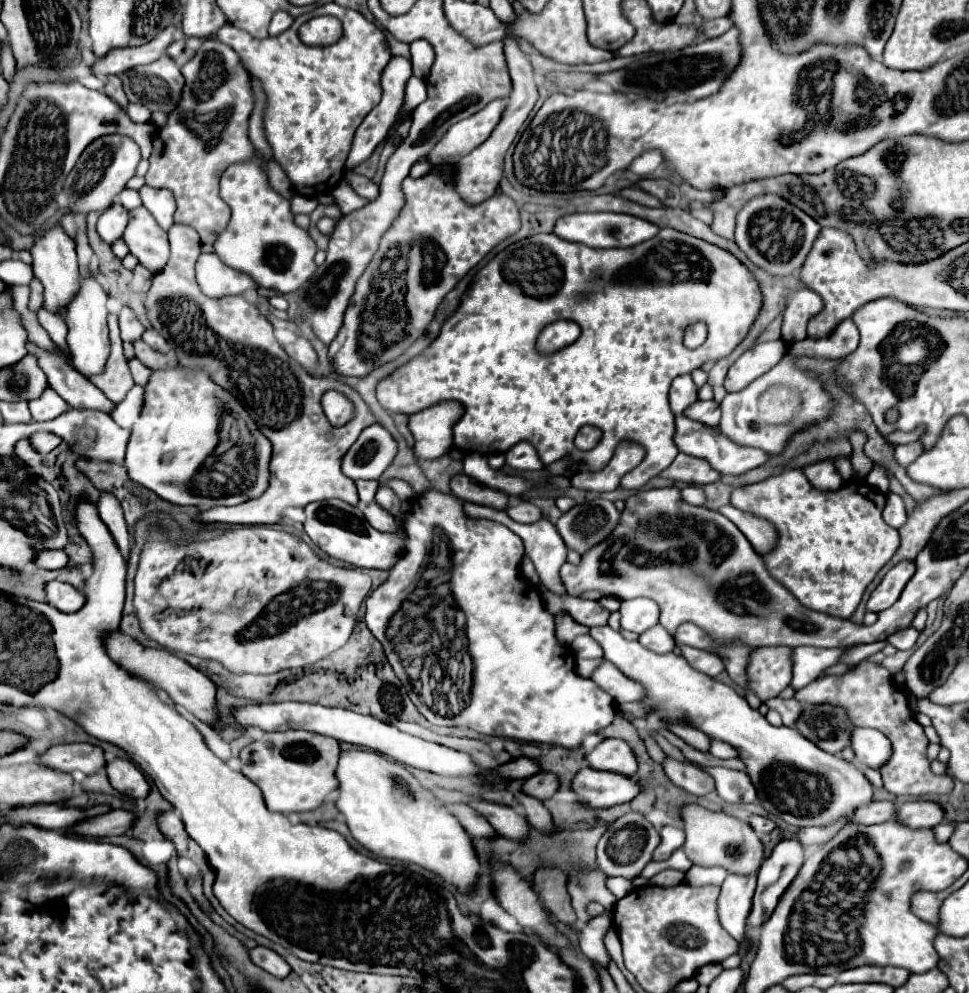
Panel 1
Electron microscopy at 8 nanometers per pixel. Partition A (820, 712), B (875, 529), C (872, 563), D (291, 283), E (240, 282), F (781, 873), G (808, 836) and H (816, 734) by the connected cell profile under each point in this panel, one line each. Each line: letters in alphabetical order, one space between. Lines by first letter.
A H
B C
D
E
F
G

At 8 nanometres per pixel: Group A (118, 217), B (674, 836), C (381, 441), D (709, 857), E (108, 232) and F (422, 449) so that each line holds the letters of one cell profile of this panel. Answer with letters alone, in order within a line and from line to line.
A E
B
C
D
F

